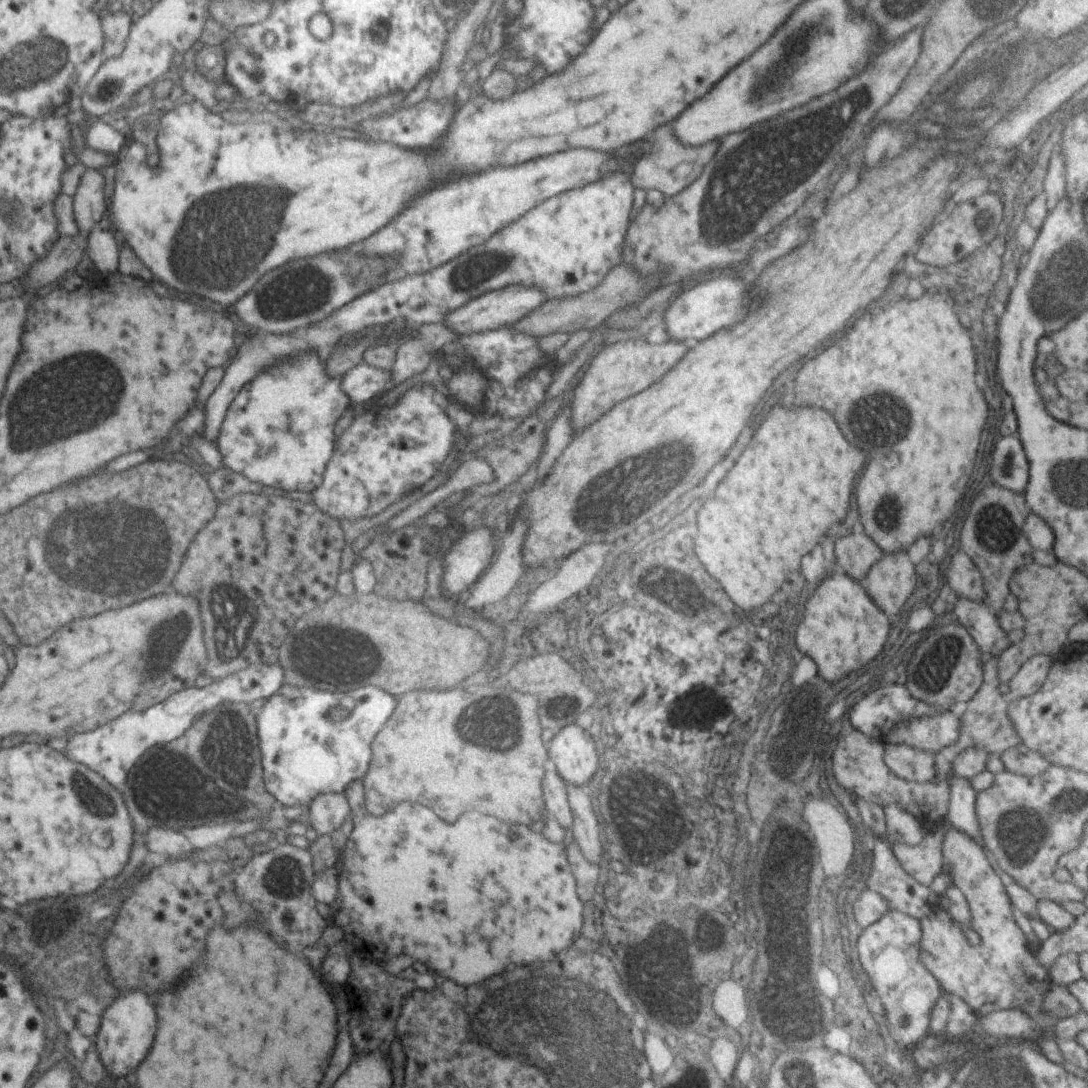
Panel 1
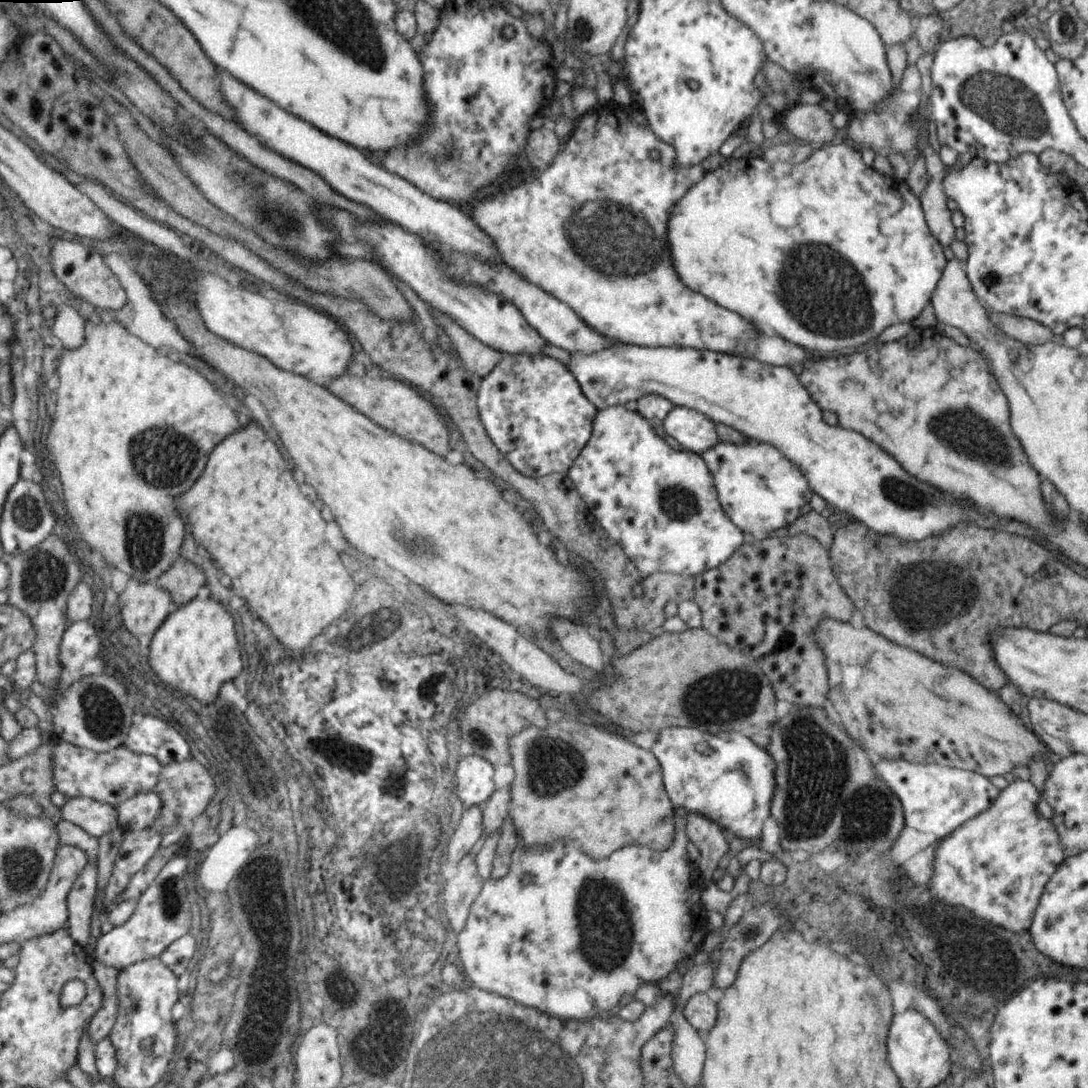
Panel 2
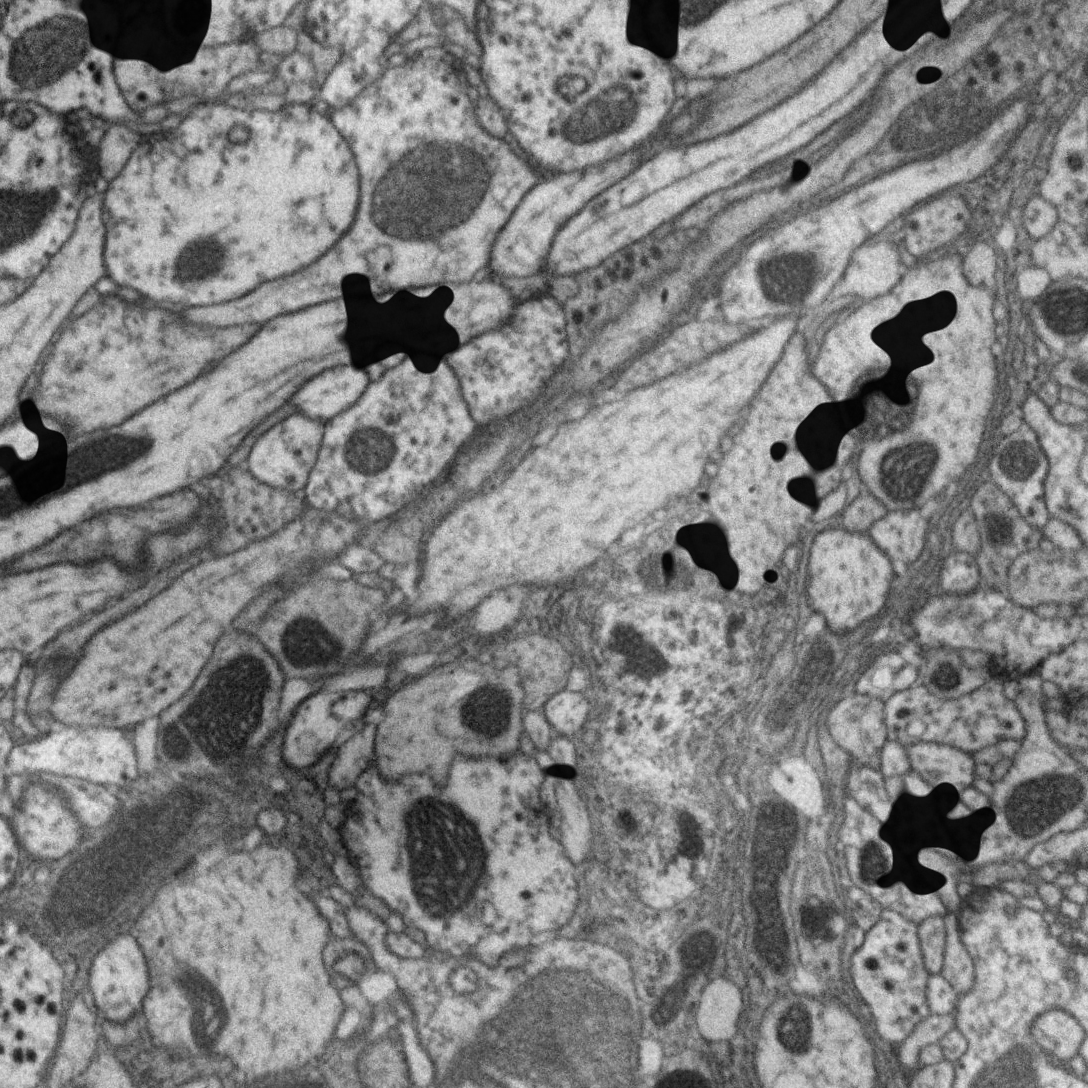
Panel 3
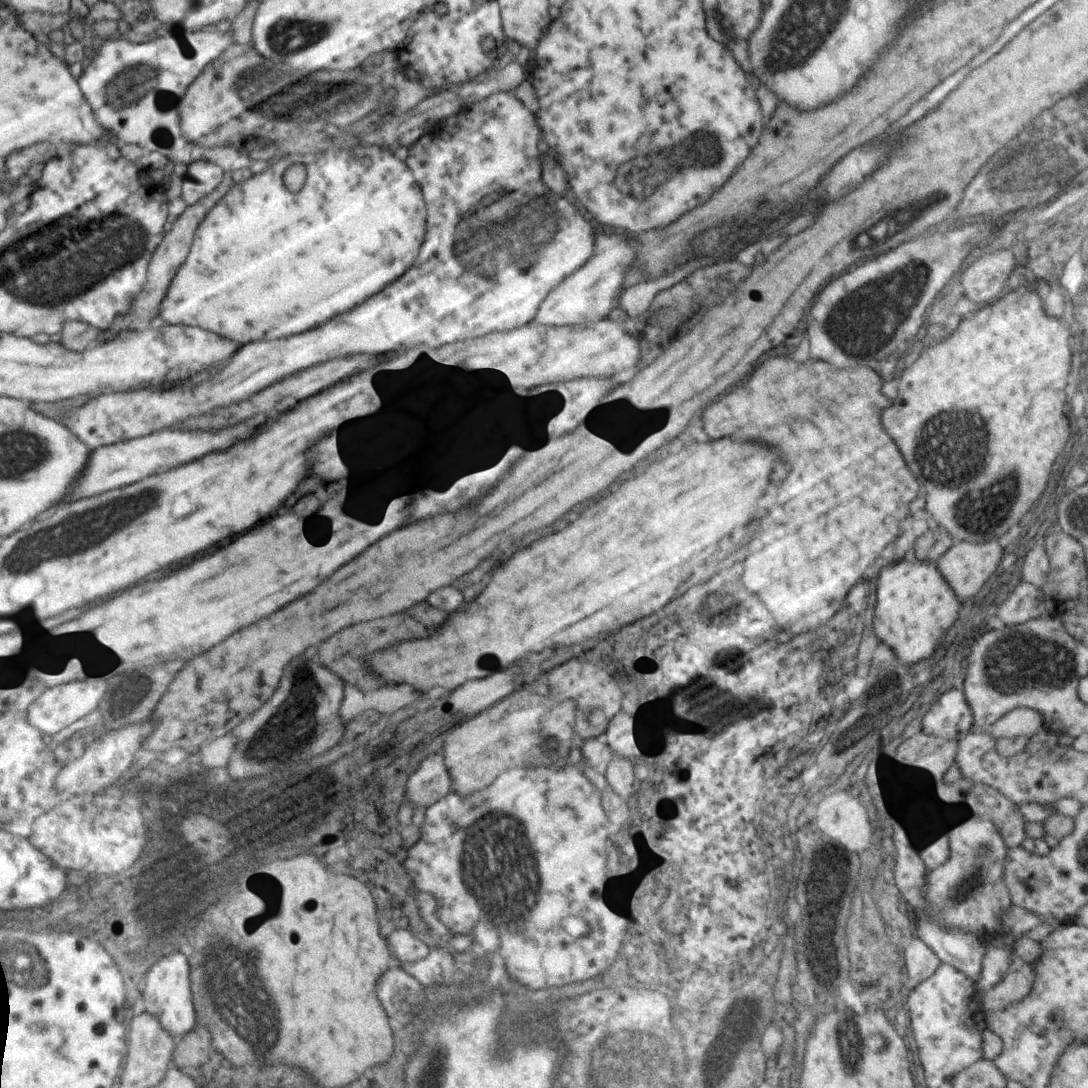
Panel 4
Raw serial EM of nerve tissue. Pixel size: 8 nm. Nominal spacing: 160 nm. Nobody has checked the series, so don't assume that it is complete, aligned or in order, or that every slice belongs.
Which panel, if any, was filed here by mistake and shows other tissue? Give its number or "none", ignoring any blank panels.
none

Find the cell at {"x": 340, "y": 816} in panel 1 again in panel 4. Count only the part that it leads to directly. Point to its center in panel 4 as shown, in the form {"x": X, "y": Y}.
{"x": 432, "y": 781}

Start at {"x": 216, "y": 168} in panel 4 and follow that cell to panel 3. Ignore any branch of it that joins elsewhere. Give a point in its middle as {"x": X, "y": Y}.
{"x": 115, "y": 150}

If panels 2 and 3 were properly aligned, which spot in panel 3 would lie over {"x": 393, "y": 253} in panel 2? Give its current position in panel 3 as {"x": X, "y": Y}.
{"x": 647, "y": 206}

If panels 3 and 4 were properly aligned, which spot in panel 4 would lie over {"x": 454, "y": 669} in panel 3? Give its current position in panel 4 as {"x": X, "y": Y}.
{"x": 516, "y": 714}

